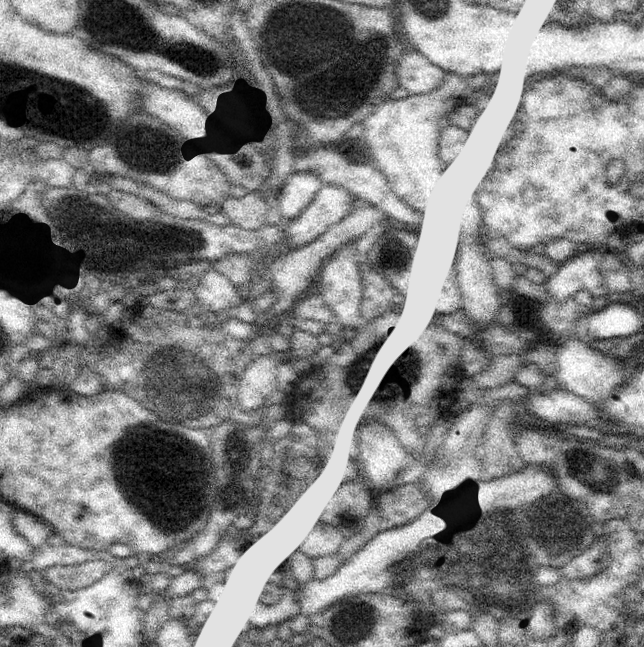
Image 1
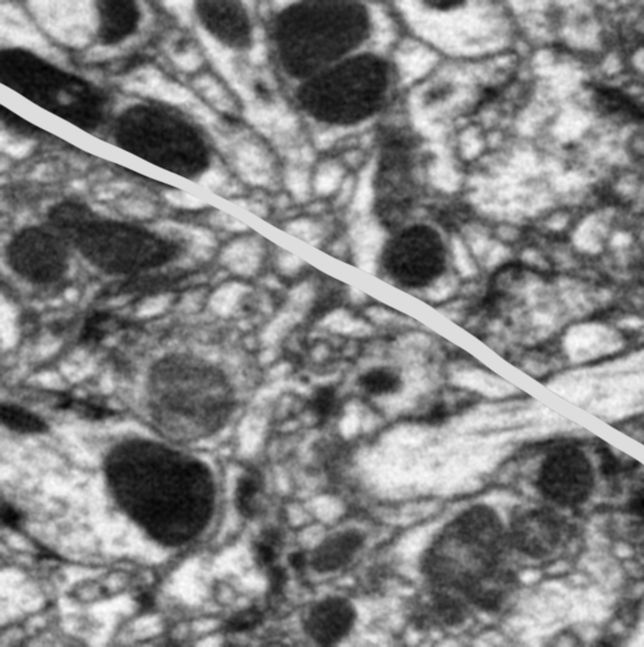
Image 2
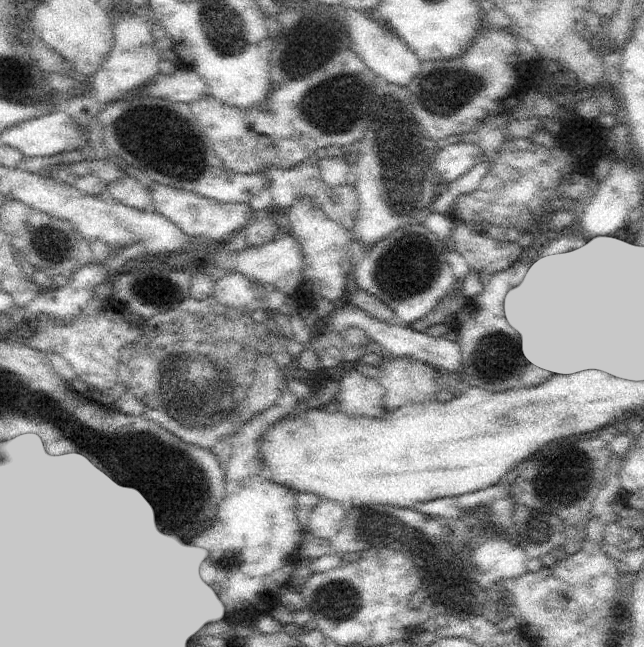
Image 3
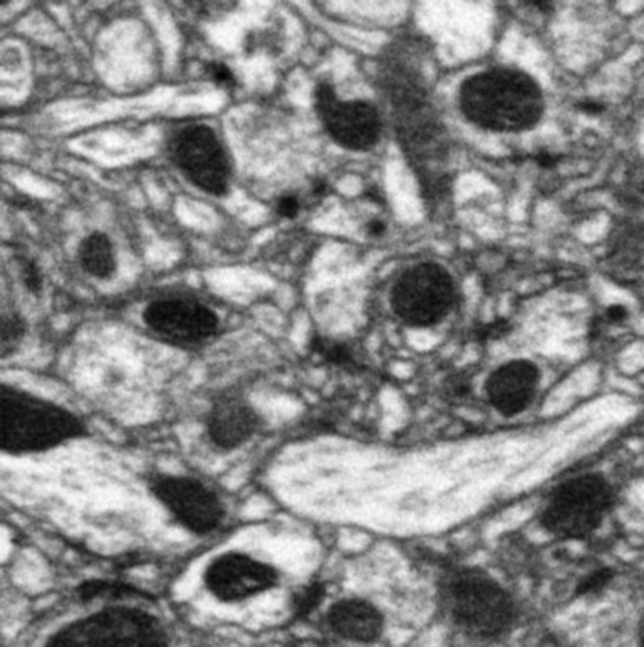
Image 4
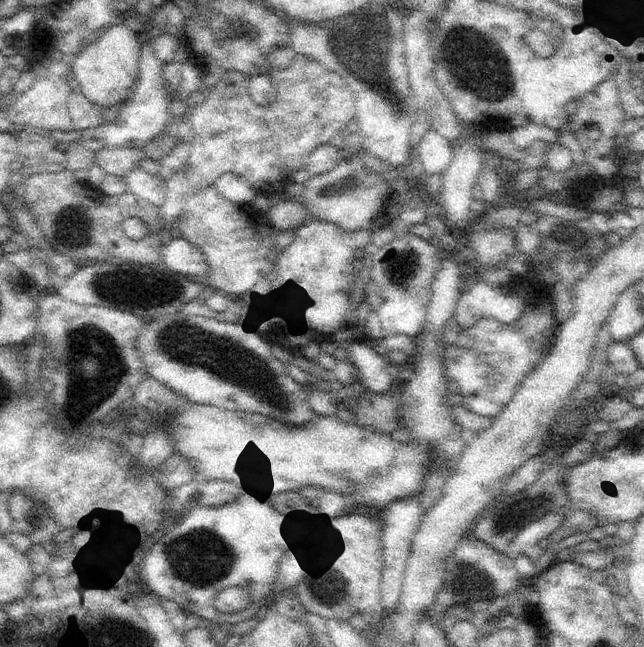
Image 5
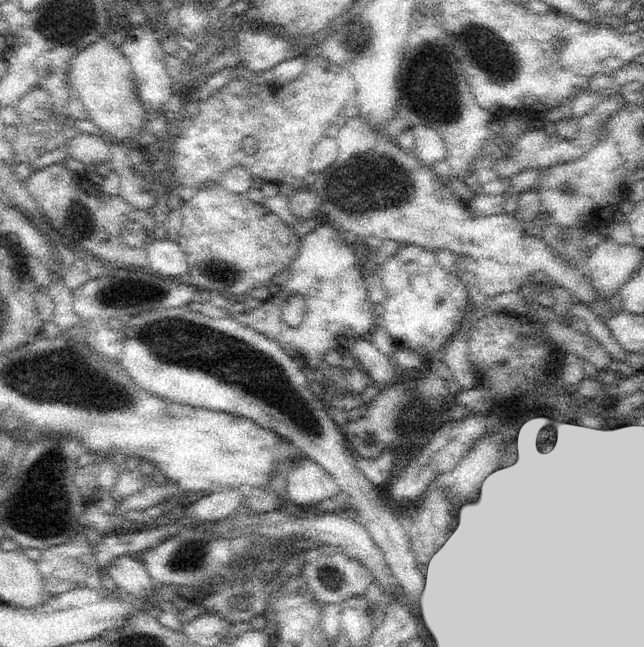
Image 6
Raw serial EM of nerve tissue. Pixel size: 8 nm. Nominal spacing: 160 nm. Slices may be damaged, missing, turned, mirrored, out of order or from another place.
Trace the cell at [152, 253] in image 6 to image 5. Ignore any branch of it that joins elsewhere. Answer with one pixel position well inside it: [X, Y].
[181, 257]

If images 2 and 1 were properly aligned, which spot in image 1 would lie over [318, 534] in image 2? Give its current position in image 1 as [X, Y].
[336, 529]

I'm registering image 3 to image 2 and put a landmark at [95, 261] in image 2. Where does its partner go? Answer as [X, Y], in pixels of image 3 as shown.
[99, 254]

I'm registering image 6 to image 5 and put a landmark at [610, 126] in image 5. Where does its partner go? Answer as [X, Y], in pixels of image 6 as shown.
[623, 123]

